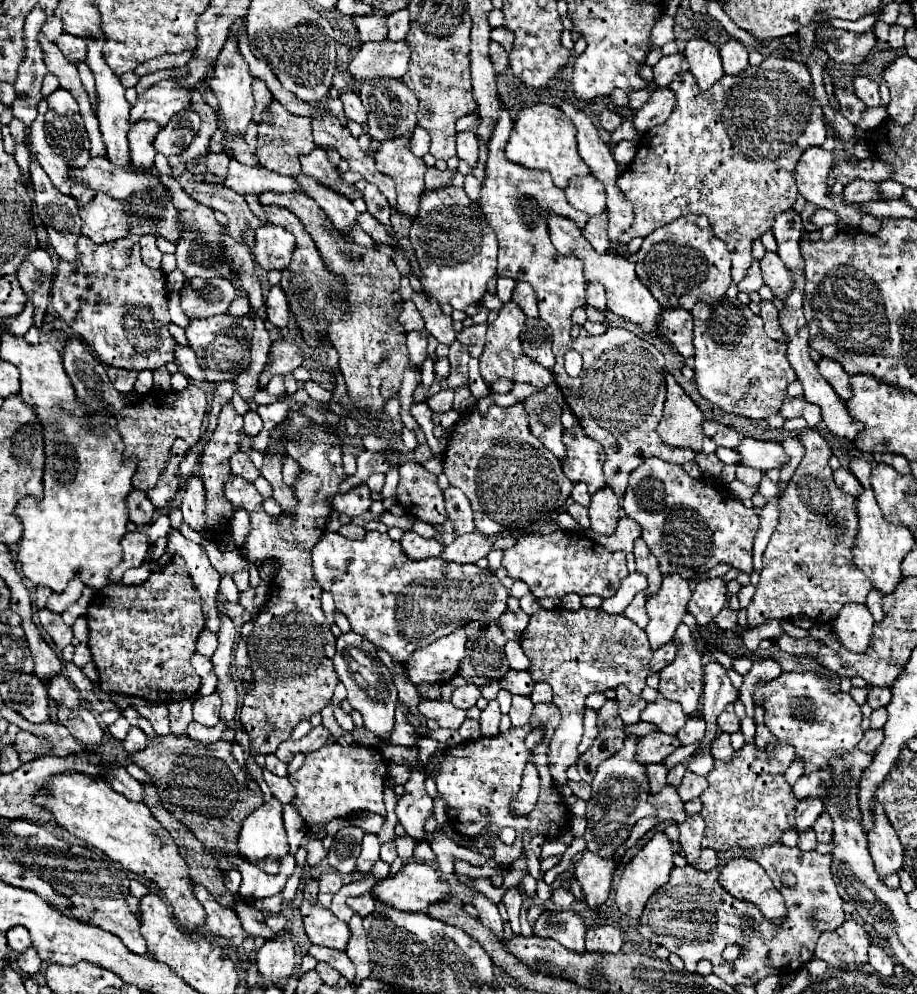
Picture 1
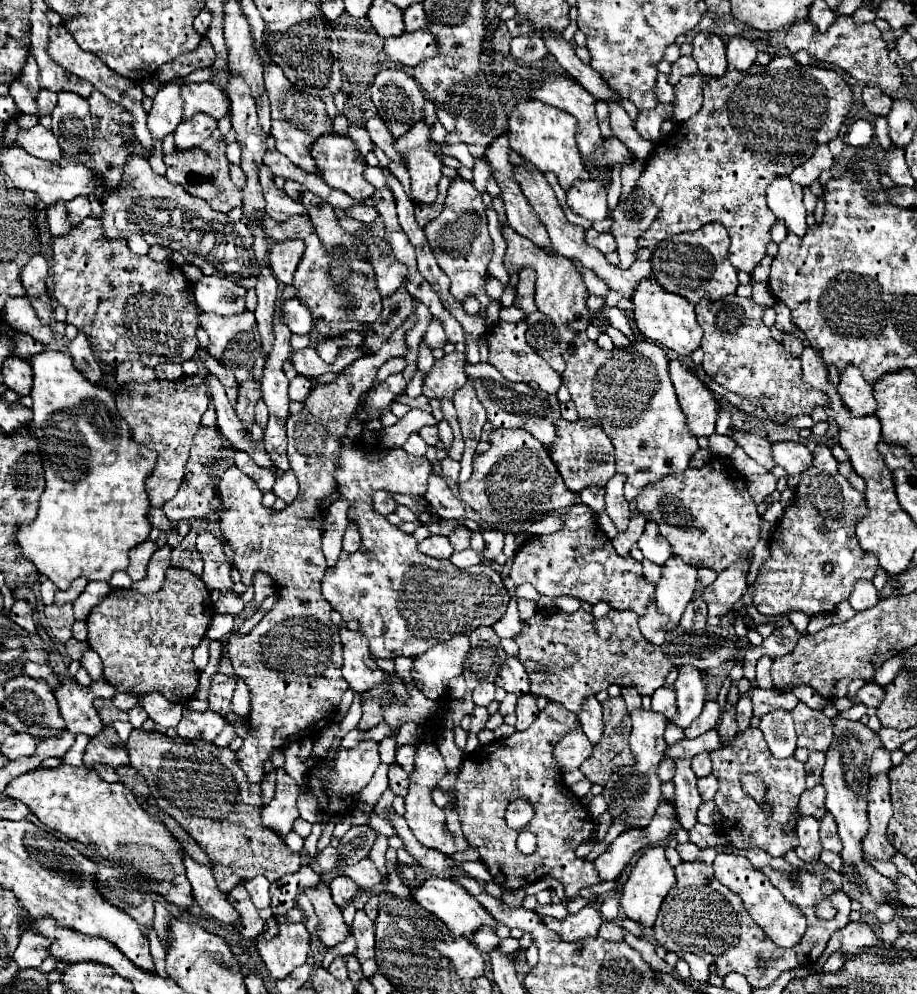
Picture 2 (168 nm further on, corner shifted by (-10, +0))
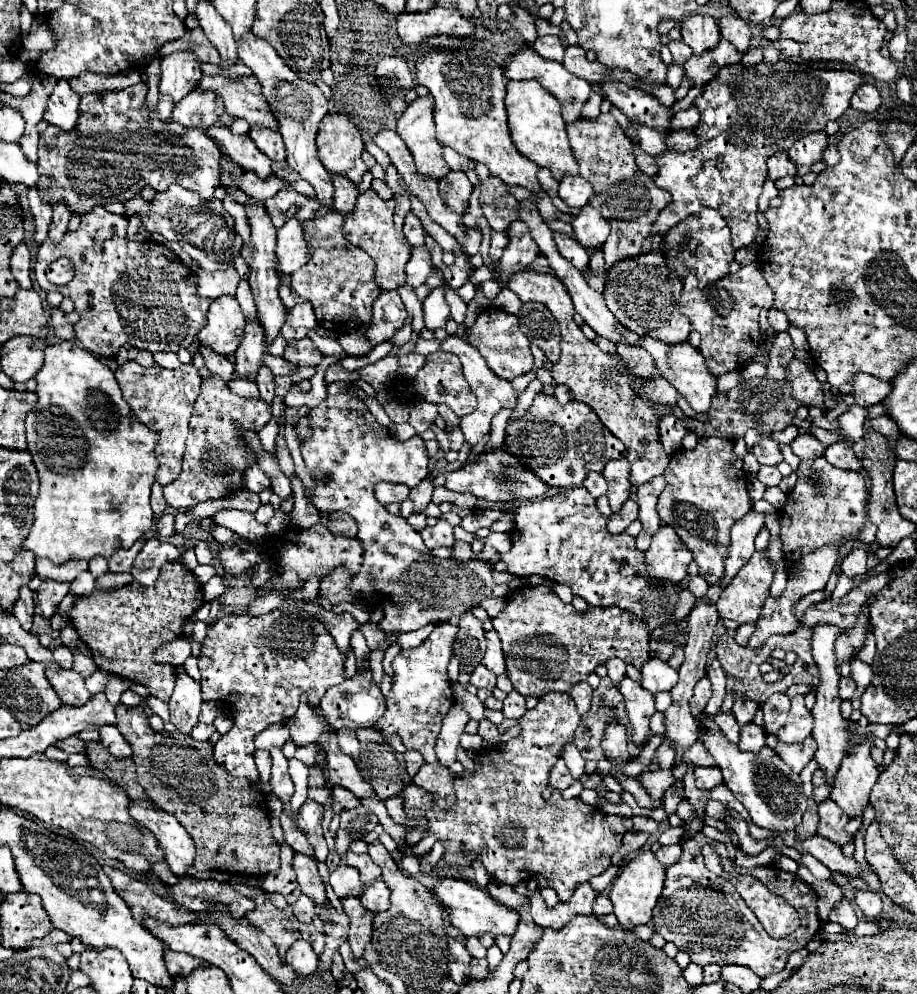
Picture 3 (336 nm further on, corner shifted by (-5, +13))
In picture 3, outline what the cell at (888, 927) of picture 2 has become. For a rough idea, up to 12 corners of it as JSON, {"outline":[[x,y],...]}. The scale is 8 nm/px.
{"outline":[[856,890],[856,904],[866,918],[882,918],[876,892]]}

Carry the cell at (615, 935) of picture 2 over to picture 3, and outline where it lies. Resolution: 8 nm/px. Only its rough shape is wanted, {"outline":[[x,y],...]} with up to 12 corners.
{"outline":[[598,894],[594,916],[602,918],[612,912],[612,902],[606,894]]}

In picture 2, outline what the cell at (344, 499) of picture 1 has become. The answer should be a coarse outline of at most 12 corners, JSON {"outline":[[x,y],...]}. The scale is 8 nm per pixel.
{"outline":[[387,491],[373,495],[373,509],[381,515],[395,513],[397,501]]}

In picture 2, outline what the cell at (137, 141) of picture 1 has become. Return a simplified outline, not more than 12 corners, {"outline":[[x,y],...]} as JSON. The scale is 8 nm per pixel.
{"outline":[[181,81],[165,83],[147,125],[163,139],[181,123]]}

